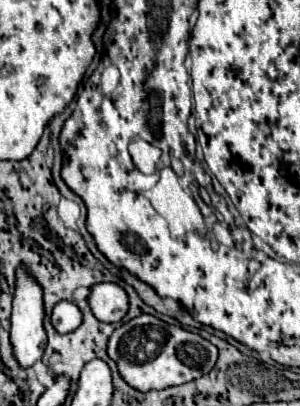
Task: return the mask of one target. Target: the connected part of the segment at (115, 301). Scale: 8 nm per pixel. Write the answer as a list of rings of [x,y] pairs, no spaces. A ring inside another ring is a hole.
[[[114,282],[94,284],[90,288],[88,304],[100,322],[120,322],[128,312],[128,296]]]

